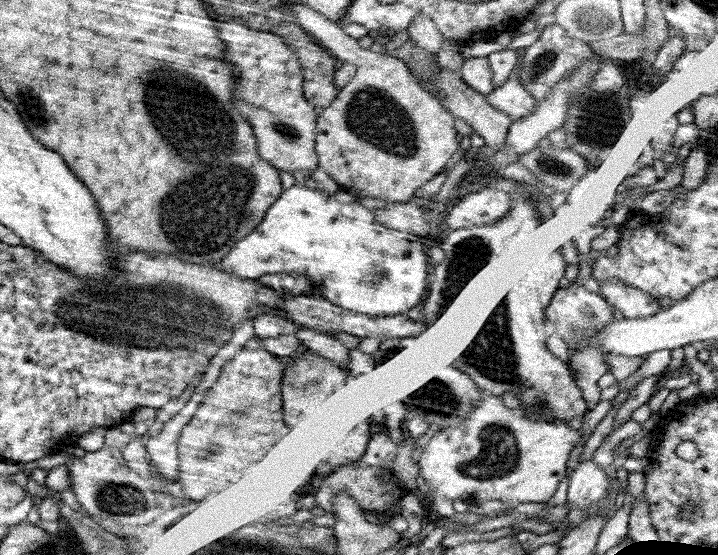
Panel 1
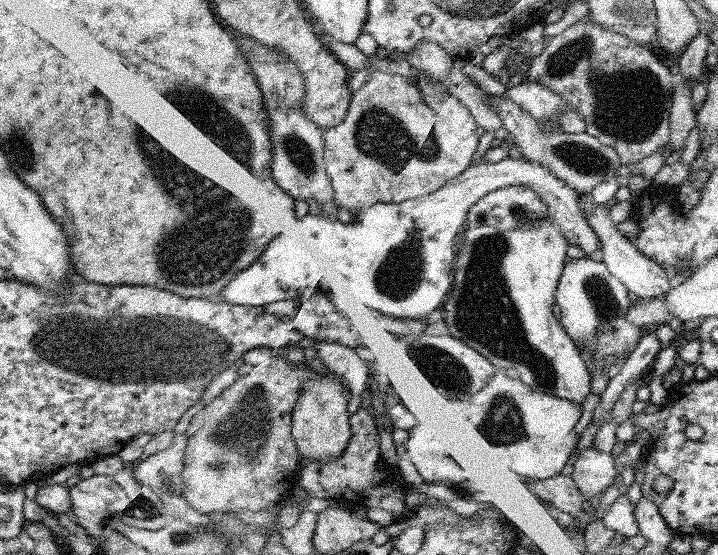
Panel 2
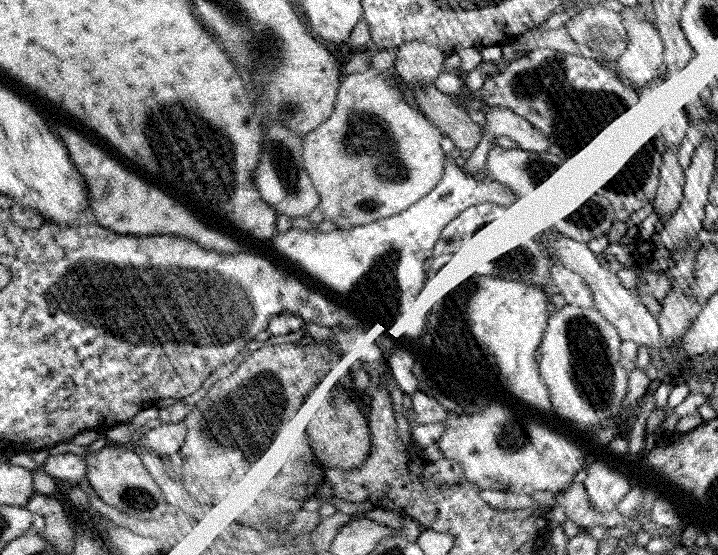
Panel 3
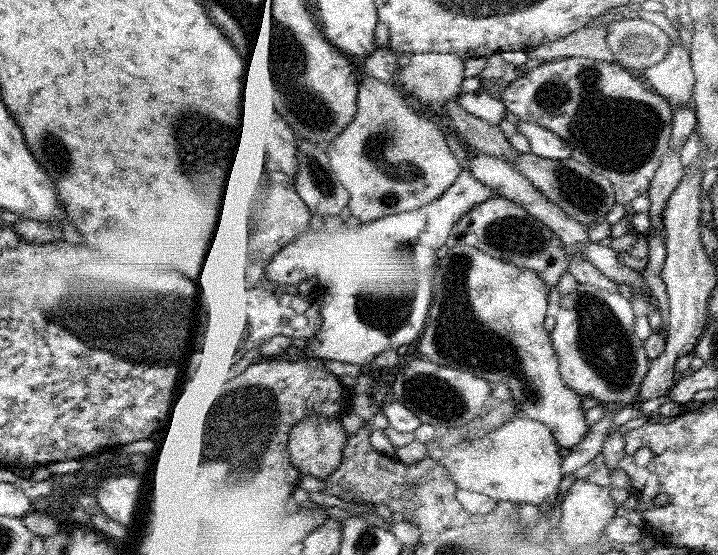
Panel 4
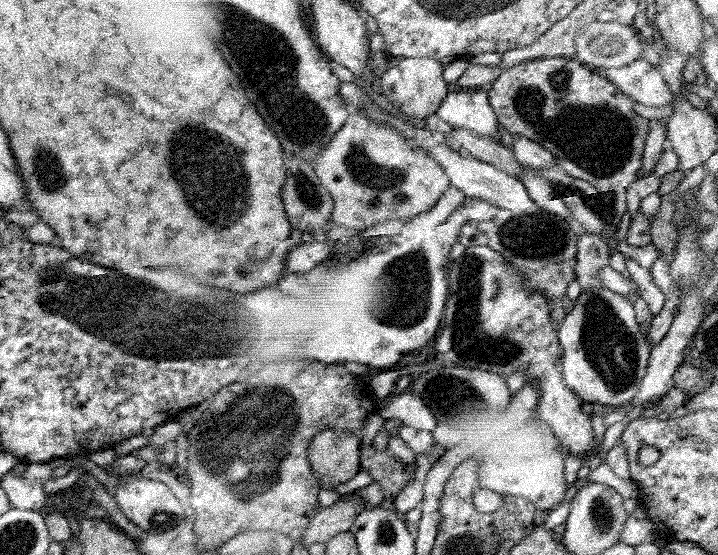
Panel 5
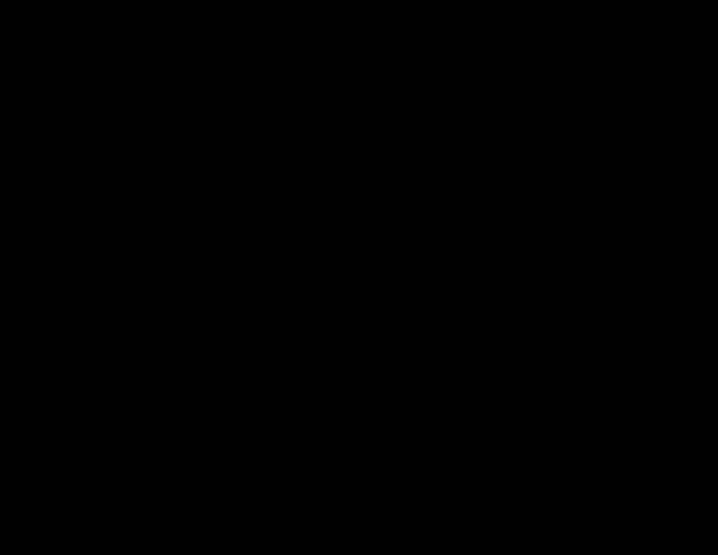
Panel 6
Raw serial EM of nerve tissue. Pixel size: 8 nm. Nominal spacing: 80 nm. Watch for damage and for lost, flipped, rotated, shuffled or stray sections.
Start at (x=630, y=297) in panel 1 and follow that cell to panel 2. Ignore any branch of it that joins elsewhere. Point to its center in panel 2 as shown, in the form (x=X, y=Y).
(x=641, y=276)

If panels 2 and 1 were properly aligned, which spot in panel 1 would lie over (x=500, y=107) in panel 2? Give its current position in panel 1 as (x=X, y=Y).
(x=478, y=115)

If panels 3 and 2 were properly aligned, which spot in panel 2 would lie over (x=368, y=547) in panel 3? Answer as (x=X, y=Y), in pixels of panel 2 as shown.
(x=342, y=545)

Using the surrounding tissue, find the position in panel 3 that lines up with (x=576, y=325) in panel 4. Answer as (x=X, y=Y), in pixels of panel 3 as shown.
(x=565, y=352)

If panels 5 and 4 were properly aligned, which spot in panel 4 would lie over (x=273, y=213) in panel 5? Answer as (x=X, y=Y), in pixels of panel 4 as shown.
(x=295, y=211)

